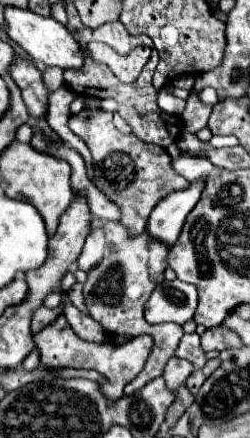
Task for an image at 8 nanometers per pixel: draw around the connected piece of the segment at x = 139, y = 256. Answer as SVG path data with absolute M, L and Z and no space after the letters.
M107 221L103 229L105 229L105 237L107 237L105 257L97 267L93 267L87 273L87 281L83 285L83 297L87 303L89 315L97 323L101 323L109 335L127 335L127 337L151 335L153 337L153 349L151 349L151 355L149 355L143 371L131 383L125 385L125 395L133 395L149 381L163 375L165 363L169 361L169 357L173 357L173 351L177 349L177 345L183 337L181 325L175 325L175 323L149 325L143 319L143 305L147 303L151 291L165 279L163 273L167 269L169 245L151 237L147 231L131 237L127 233L127 229L117 221Z

